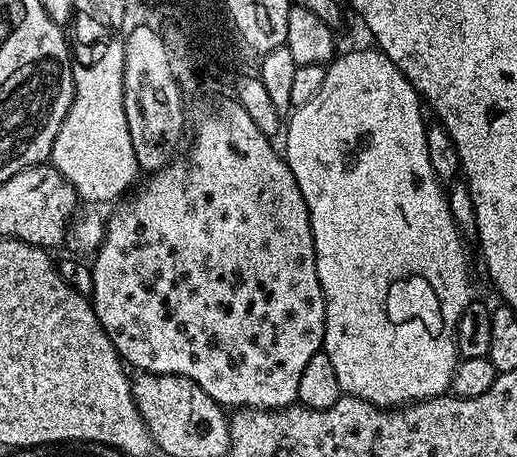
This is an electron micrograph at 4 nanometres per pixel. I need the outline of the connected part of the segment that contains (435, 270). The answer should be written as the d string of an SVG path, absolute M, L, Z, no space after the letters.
M376 47L353 49L350 53L334 56L324 70L325 78L310 101L305 101L297 110L292 110L289 130L285 133L283 156L299 183L299 191L307 203L309 222L317 256L317 274L321 290L325 296L325 344L323 351L335 366L342 394L361 397L367 403L379 405L382 409L412 405L414 401L425 401L429 397L439 397L450 392L449 384L459 360L457 351L457 324L465 308L474 300L473 289L469 286L469 261L465 258L466 238L457 229L451 207L442 182L437 180L427 155L425 130L427 120L421 114L423 102L417 96L415 87L387 59L387 55Z

